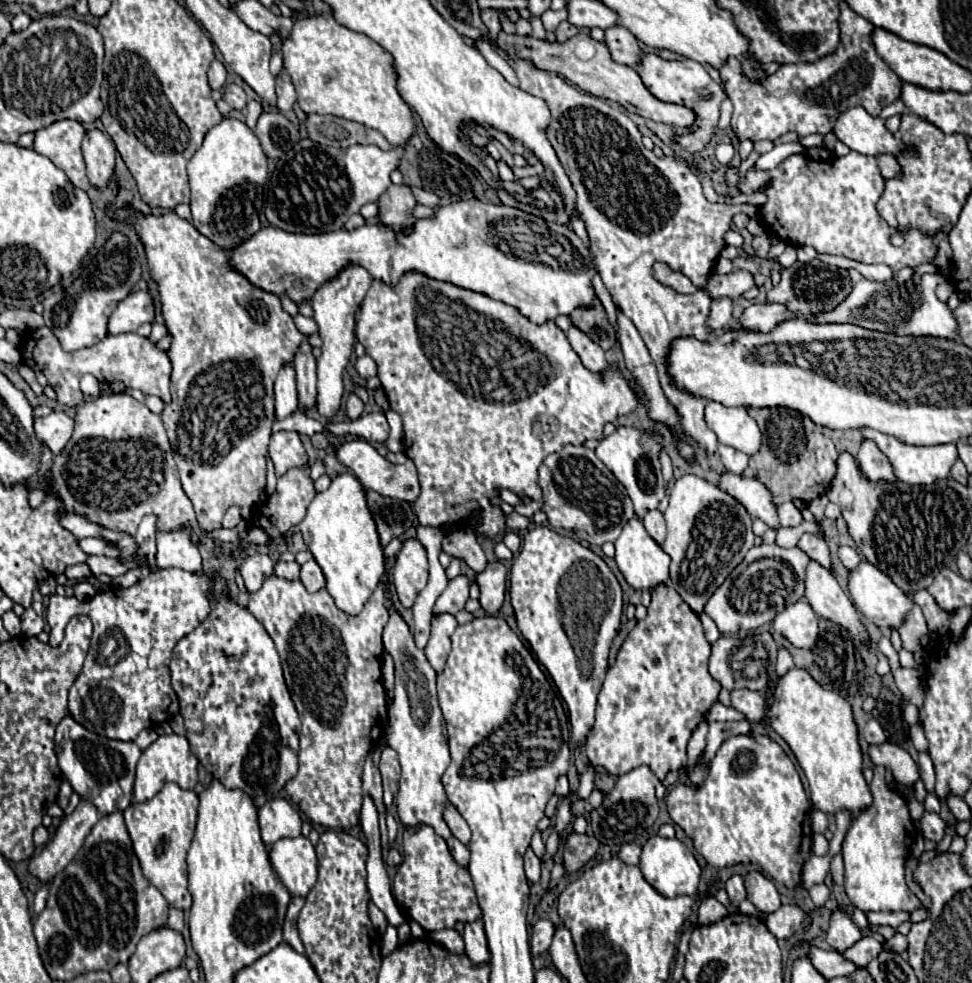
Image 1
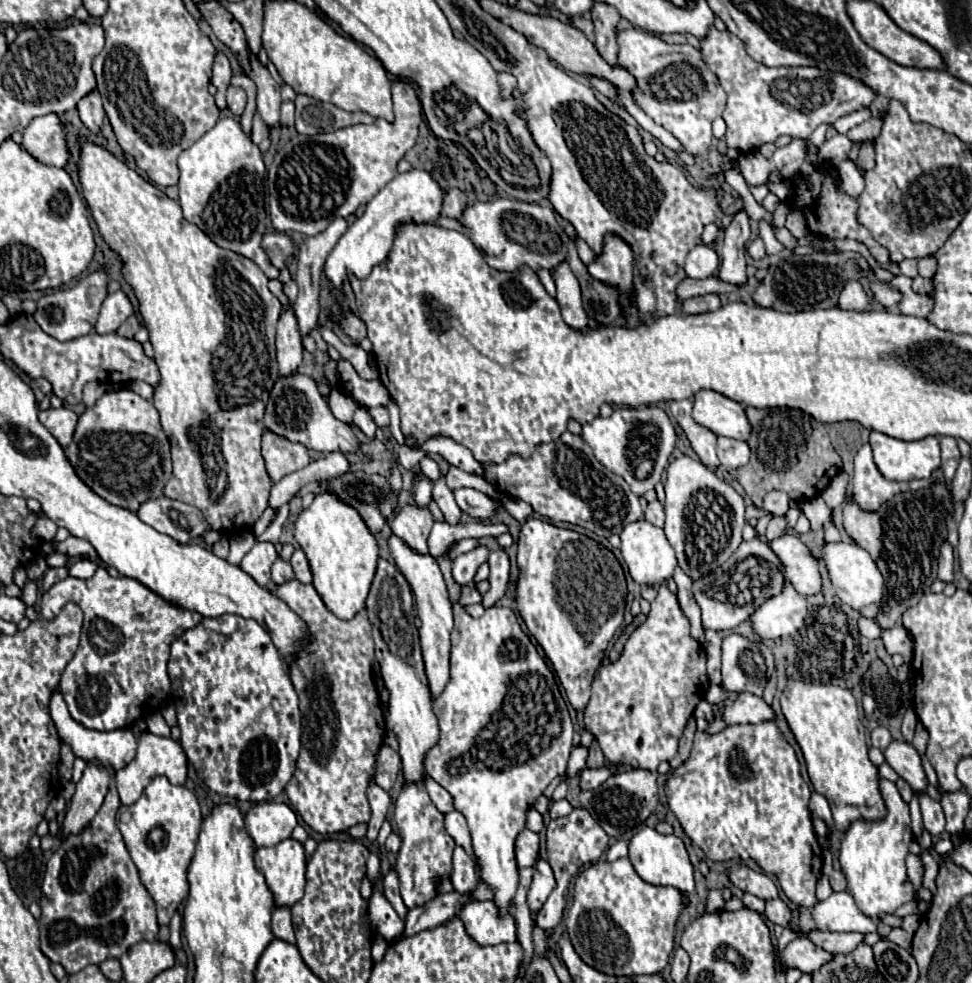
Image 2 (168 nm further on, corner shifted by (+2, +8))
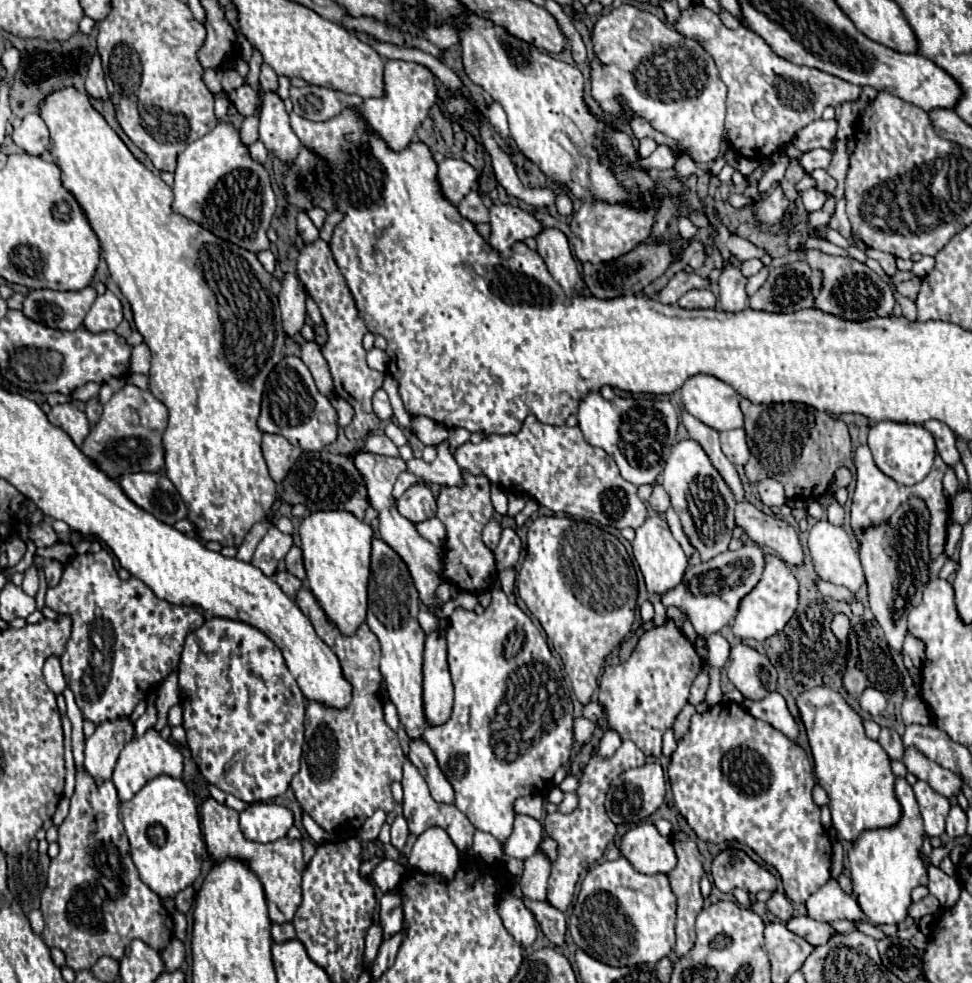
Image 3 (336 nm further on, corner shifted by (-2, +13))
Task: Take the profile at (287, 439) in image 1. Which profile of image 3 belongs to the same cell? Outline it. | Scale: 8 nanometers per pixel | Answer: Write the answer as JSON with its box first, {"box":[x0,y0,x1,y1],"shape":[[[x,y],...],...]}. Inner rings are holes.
{"box":[262,434,302,484],"shape":[[[264,434],[262,440],[262,452],[270,470],[270,476],[276,484],[282,484],[282,478],[290,472],[294,462],[300,458],[302,448],[290,444],[286,438],[278,434]]]}

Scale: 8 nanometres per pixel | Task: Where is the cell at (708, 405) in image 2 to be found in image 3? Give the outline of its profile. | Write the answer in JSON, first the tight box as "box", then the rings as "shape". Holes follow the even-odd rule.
{"box":[682,374,744,430],"shape":[[[698,374],[682,386],[684,408],[714,430],[744,428],[744,414],[740,410],[740,394],[726,382]]]}

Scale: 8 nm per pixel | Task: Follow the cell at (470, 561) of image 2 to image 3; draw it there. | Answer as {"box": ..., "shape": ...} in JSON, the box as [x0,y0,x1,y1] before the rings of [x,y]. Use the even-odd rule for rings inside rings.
{"box":[482,520,502,550],"shape":[[[492,520],[492,522],[486,524],[486,528],[484,528],[484,532],[482,532],[482,540],[484,540],[484,544],[486,544],[490,550],[494,550],[494,546],[498,546],[500,532],[502,532],[502,528],[500,528],[500,524],[498,524],[496,520]]]}

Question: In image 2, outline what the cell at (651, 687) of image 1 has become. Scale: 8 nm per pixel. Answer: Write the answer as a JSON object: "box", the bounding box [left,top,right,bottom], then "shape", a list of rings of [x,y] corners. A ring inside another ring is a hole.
{"box":[584,583,706,771],"shape":[[[664,583],[658,589],[658,597],[652,601],[648,619],[630,635],[620,659],[598,669],[592,683],[592,697],[584,711],[584,725],[598,739],[606,761],[656,771],[662,761],[670,761],[676,755],[684,725],[706,691],[706,653],[702,645],[690,637],[690,623],[678,605],[678,597]]]}

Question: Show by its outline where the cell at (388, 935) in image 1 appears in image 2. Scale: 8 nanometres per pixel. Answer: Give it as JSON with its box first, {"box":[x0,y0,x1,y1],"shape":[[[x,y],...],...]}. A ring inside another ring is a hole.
{"box":[371,936,388,963],"shape":[[[377,936],[371,947],[371,956],[374,963],[381,961],[388,949],[388,942],[382,937]]]}

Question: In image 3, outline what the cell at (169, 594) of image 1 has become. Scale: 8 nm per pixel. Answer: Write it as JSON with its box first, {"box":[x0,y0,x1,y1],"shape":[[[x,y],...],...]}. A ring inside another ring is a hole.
{"box":[46,550,204,726],"shape":[[[106,550],[74,556],[74,560],[64,566],[60,584],[56,588],[48,588],[46,606],[54,612],[66,612],[72,618],[72,636],[60,664],[84,720],[90,720],[96,726],[112,722],[114,718],[128,718],[134,706],[148,696],[150,688],[156,690],[158,684],[176,672],[184,638],[204,622],[204,616],[198,610],[190,606],[174,606],[156,598],[154,592],[138,578],[132,576],[128,580],[120,580],[112,556]]]}

